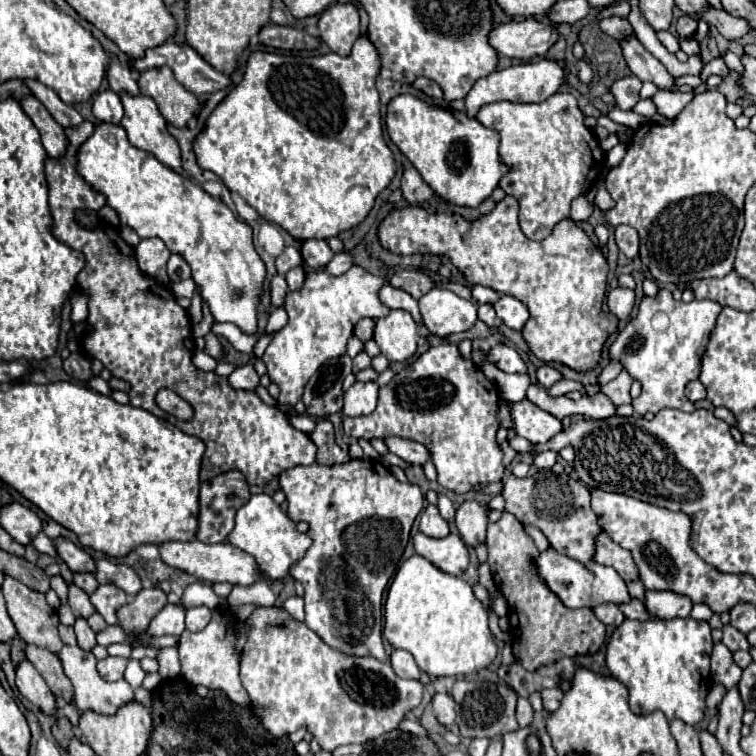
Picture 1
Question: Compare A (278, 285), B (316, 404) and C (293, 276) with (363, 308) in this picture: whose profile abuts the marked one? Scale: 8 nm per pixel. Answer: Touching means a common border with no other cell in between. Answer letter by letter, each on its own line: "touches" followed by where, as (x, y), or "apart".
A: touches (284, 297)
B: touches (318, 369)
C: touches (300, 286)

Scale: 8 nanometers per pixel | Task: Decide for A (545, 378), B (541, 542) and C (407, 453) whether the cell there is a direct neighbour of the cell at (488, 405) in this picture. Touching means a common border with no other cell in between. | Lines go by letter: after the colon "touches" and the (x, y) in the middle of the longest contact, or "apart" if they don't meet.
A: apart
B: apart
C: touches (412, 441)

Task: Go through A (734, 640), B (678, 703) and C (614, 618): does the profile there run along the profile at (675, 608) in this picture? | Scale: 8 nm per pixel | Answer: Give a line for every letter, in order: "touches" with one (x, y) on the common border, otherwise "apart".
A: apart
B: touches (670, 619)
C: apart

